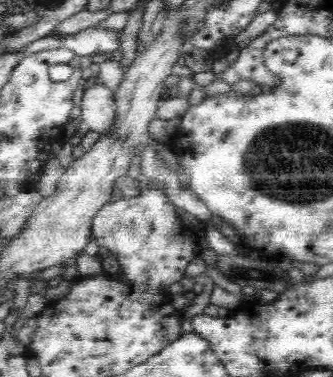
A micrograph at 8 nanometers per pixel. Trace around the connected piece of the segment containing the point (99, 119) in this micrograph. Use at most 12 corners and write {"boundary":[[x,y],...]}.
{"boundary":[[97,82],[83,91],[84,127],[103,135],[114,120],[114,91]]}

